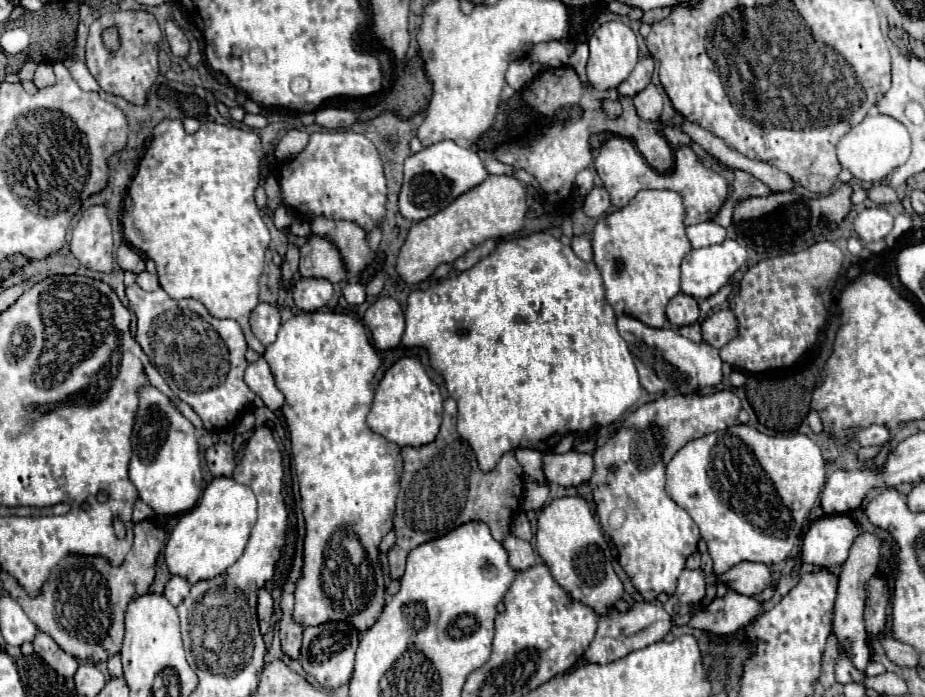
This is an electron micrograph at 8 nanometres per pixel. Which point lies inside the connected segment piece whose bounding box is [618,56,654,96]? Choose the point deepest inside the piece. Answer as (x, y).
(640, 78)

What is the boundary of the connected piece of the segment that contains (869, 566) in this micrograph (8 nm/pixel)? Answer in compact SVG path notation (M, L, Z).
M862 532L860 536L856 536L850 548L850 556L842 564L838 574L838 594L834 604L834 632L838 636L840 648L844 648L852 656L852 662L860 672L864 672L872 654L872 642L868 632L864 630L862 612L864 612L864 600L866 600L866 584L876 574L878 560L880 560L880 538L876 534Z

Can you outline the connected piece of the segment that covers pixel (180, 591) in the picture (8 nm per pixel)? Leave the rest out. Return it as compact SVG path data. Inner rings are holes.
M172 576L170 582L166 584L164 588L164 596L174 604L178 606L190 592L192 588L192 582L188 582L188 578L182 578L182 576Z

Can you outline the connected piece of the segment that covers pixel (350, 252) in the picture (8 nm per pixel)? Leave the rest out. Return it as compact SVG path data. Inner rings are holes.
M316 216L312 222L312 234L328 236L336 248L340 250L348 272L360 272L372 258L372 250L368 244L368 232L356 222L348 220L332 220L326 216Z

